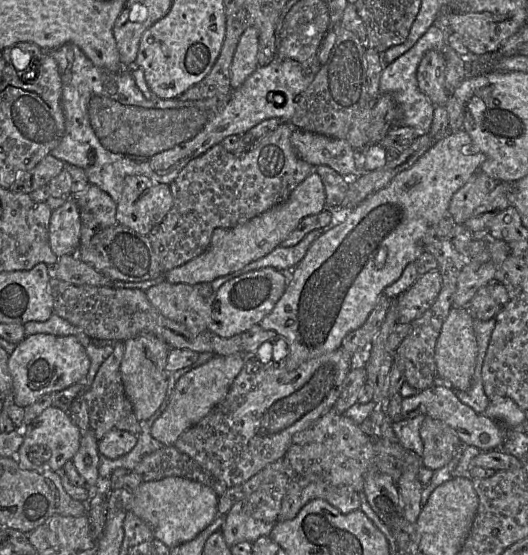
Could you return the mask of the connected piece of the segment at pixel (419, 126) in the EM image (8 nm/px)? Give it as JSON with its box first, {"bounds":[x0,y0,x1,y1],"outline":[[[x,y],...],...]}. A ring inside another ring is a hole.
{"bounds":[379,21,447,137],"outline":[[[435,21],[435,23],[426,31],[426,33],[419,38],[419,40],[404,54],[398,57],[395,61],[388,64],[382,69],[379,90],[380,94],[390,94],[392,95],[398,110],[398,122],[395,126],[409,126],[413,128],[416,132],[417,137],[428,134],[434,115],[435,106],[430,102],[430,100],[420,91],[417,82],[417,68],[423,58],[424,54],[430,50],[435,50],[438,52],[443,52],[444,46],[446,45],[447,33],[444,28]]]}

